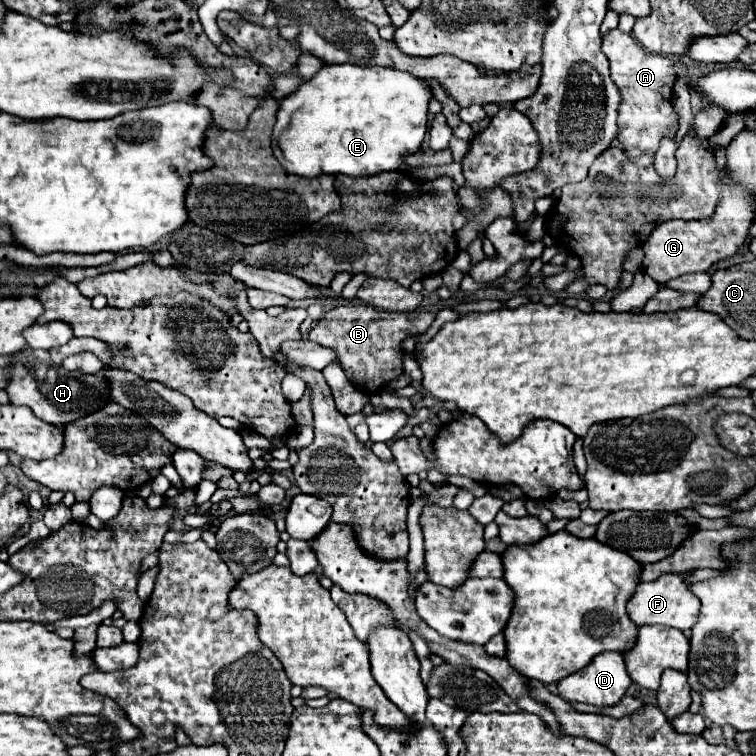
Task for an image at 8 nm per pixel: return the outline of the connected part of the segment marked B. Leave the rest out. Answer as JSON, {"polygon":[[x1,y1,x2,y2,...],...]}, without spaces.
{"polygon":[[341,305,323,315,319,323,309,331,309,339,325,345,337,353,349,381,367,395,375,395,387,389,387,383,403,373,401,365,401,341,415,333,425,333,435,315,425,309,411,313,391,313,373,309,371,305]]}

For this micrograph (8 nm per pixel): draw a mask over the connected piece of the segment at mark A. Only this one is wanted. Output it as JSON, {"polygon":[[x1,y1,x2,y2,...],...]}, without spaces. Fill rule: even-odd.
{"polygon":[[619,29,603,35,603,53,611,65,611,79,621,93,617,139,637,165,649,167,659,149,661,137,675,137,679,129,677,111,673,107,673,83,677,79,673,63,663,55,645,51,631,33,623,33]]}

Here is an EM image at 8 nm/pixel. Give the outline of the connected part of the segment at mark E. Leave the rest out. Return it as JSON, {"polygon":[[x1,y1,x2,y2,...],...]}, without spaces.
{"polygon":[[323,65,309,81,303,81,297,91,289,93,279,103,277,117,289,115,289,125,281,131,277,145,283,153,283,167,287,173,301,177,319,175,347,175,371,177,383,171,401,167,401,157,421,149,427,133,427,101,431,89,409,73,389,67,367,65]]}

